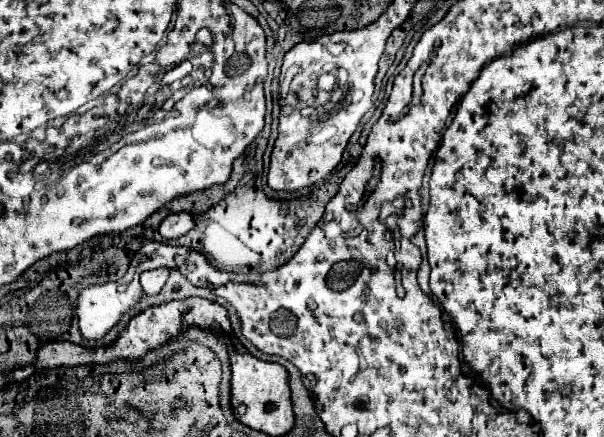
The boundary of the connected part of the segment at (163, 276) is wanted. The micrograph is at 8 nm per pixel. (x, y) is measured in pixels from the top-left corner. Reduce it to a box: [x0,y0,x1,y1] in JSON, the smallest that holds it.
[140,268,170,296]

